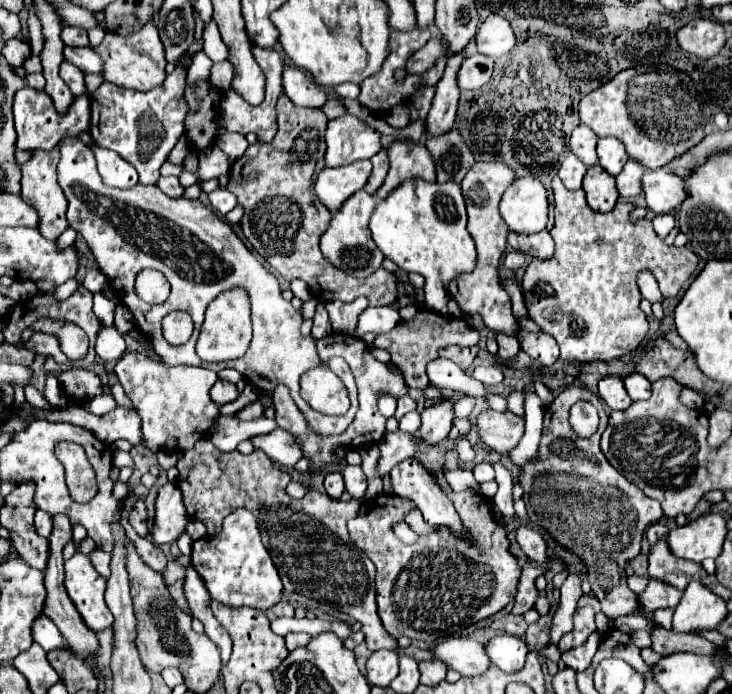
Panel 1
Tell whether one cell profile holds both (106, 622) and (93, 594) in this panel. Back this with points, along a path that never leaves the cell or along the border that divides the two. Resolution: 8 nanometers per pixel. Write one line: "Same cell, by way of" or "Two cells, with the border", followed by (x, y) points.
Same cell, by way of (104, 622), (97, 603)

